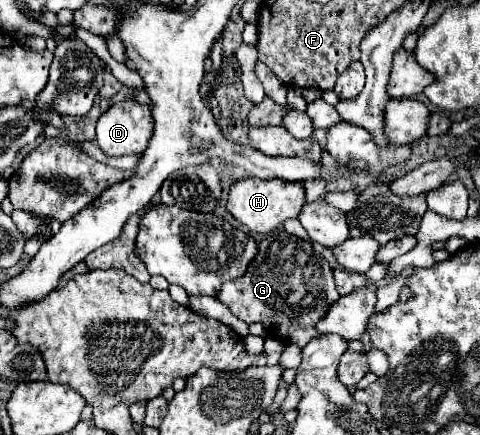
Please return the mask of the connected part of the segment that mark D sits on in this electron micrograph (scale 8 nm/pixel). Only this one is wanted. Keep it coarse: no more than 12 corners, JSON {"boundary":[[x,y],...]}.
{"boundary":[[113,104],[97,122],[107,156],[141,154],[153,130],[149,106]]}

